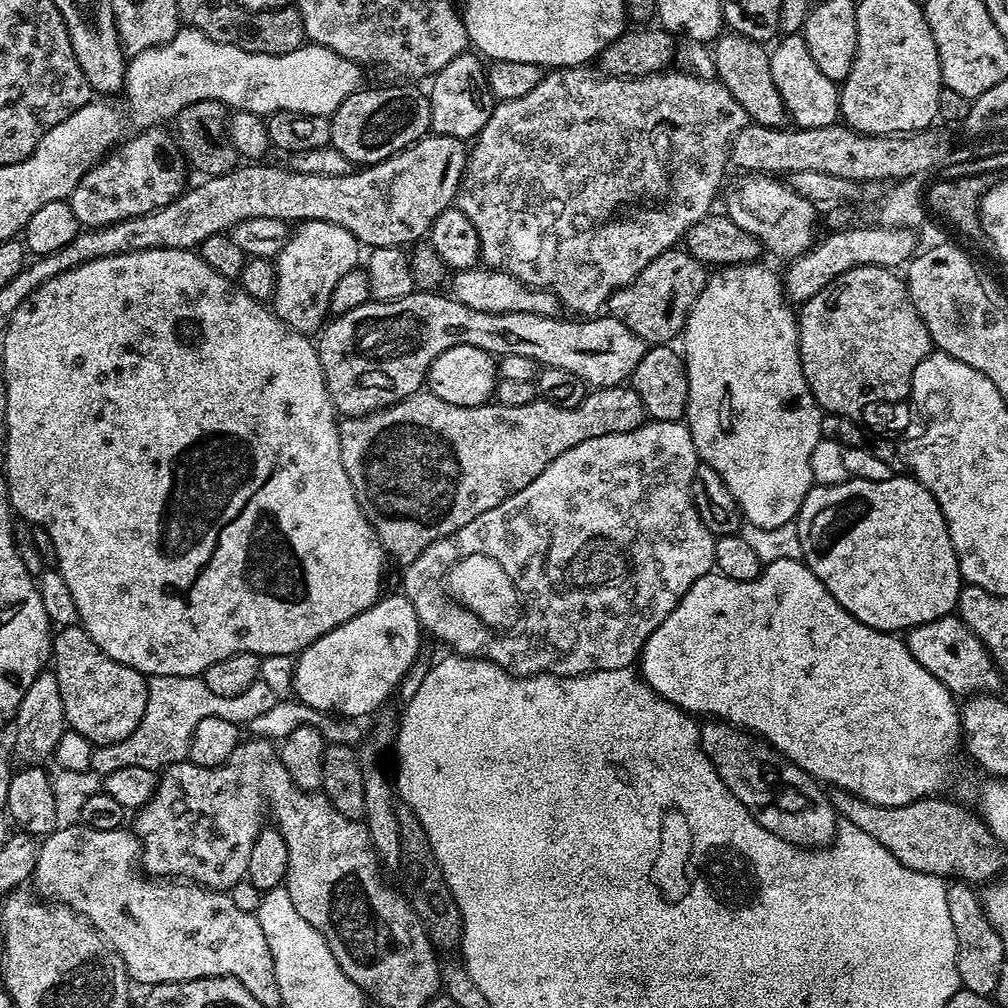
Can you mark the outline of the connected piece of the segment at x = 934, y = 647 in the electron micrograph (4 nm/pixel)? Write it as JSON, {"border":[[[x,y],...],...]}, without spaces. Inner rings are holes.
{"border":[[[949,614],[934,622],[907,629],[906,643],[910,655],[926,670],[930,670],[930,674],[934,674],[934,678],[938,678],[938,682],[942,682],[942,686],[946,686],[957,697],[996,694],[1001,691],[1000,669],[996,667],[986,645],[976,637],[974,630],[970,630],[970,626],[960,621],[959,615]]]}

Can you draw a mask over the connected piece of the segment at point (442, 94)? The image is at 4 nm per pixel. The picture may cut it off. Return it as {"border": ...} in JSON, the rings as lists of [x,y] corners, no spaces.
{"border":[[[469,50],[455,56],[442,71],[431,77],[428,101],[430,102],[431,131],[438,136],[452,136],[456,140],[471,141],[490,122],[494,97],[488,81],[485,61],[475,51]]]}

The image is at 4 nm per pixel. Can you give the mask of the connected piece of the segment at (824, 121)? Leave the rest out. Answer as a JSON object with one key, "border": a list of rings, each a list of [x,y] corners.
{"border":[[[803,35],[784,36],[776,46],[770,52],[770,74],[774,74],[774,86],[778,86],[778,94],[782,94],[791,123],[797,128],[821,128],[837,123],[841,119],[837,81],[826,78],[826,74],[818,70]]]}

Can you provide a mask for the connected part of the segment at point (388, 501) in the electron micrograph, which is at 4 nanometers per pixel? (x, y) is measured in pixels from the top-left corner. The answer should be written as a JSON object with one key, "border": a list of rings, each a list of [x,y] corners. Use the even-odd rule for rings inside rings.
{"border":[[[631,386],[596,388],[589,391],[585,395],[584,401],[573,408],[554,406],[539,398],[530,406],[502,406],[495,402],[482,406],[450,406],[450,402],[442,402],[442,398],[438,398],[434,393],[421,390],[413,396],[399,400],[397,404],[392,404],[389,408],[380,408],[376,412],[368,413],[367,416],[349,416],[341,419],[339,421],[340,449],[342,450],[342,466],[346,466],[346,474],[354,486],[358,506],[364,511],[365,518],[372,524],[372,529],[376,531],[376,536],[380,539],[385,553],[391,559],[393,556],[400,566],[407,566],[412,564],[414,558],[418,558],[418,554],[422,554],[422,550],[426,550],[426,546],[430,546],[435,540],[441,540],[454,534],[468,522],[474,522],[474,518],[478,518],[478,514],[486,514],[486,510],[494,510],[494,506],[498,506],[506,498],[518,494],[518,490],[530,486],[530,482],[534,482],[534,478],[538,478],[538,474],[542,474],[542,470],[546,470],[546,466],[550,466],[550,462],[554,462],[554,458],[558,458],[566,450],[578,446],[590,438],[602,438],[606,434],[622,434],[635,428],[641,428],[645,422],[646,413],[642,406],[642,398],[638,398],[638,394]]]}

